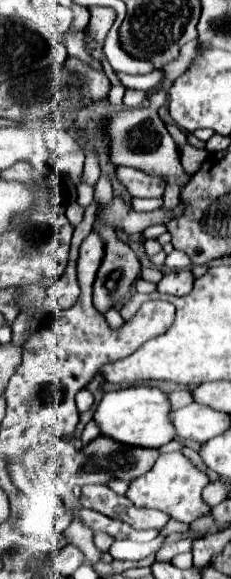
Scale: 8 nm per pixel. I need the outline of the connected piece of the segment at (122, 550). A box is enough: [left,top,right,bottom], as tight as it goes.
[110,537,164,561]

